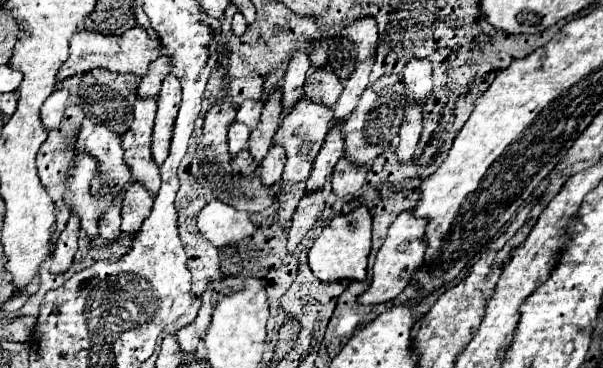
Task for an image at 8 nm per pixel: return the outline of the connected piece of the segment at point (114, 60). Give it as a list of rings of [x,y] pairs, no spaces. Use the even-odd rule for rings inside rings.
[[[140,26],[126,30],[122,36],[120,34],[102,34],[96,30],[80,28],[80,30],[76,30],[76,34],[70,40],[70,56],[62,64],[60,72],[56,74],[56,80],[64,80],[68,76],[88,72],[92,68],[106,68],[112,72],[132,72],[132,74],[140,76],[148,68],[148,62],[152,62],[152,58],[158,58],[158,56],[160,56],[160,42],[156,38],[150,38],[146,34],[146,30]]]

